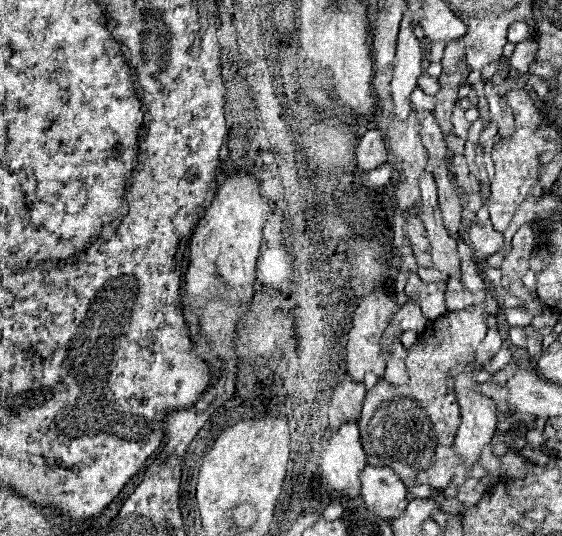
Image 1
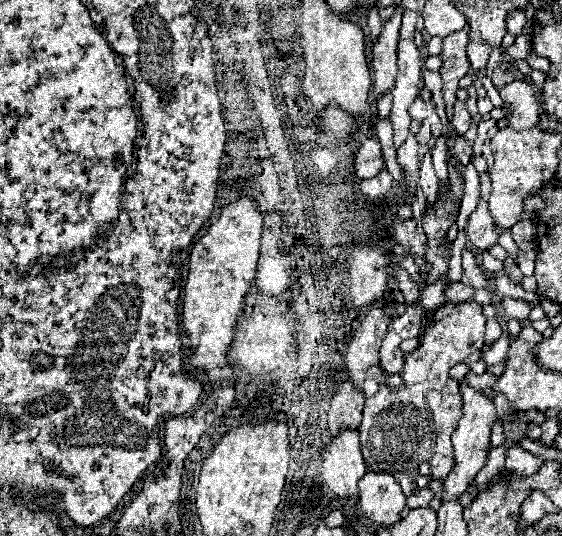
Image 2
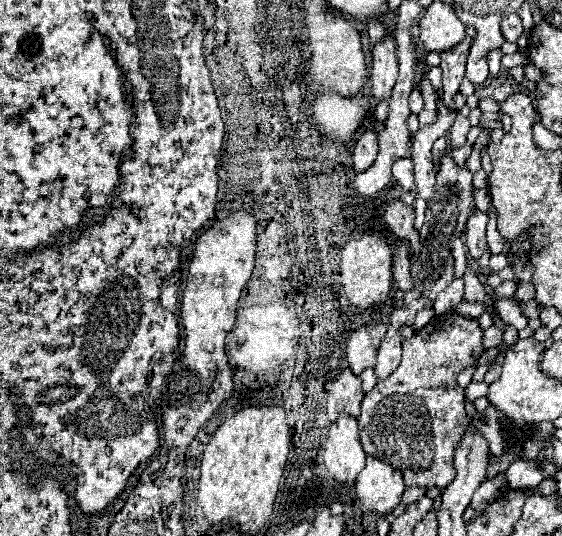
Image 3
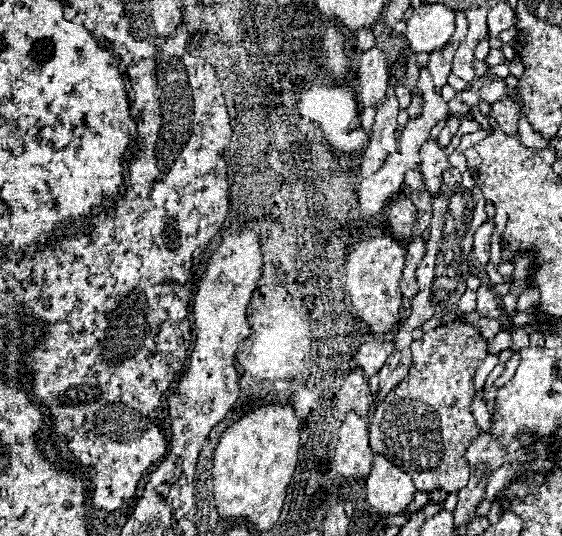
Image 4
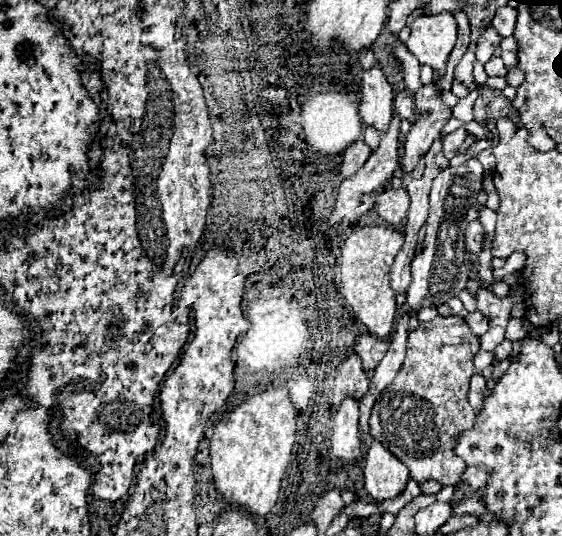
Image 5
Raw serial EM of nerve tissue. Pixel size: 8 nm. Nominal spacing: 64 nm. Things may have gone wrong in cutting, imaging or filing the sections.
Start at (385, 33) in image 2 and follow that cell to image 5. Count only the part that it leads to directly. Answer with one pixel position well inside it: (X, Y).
(376, 110)

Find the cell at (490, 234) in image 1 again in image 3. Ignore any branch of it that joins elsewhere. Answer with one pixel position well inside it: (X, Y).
(476, 229)

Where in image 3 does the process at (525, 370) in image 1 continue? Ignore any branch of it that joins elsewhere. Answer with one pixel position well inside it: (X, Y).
(525, 394)

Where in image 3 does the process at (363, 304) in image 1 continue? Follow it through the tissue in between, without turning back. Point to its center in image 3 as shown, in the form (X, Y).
(362, 347)

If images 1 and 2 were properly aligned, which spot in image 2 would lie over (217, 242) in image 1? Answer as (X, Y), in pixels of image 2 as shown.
(217, 251)

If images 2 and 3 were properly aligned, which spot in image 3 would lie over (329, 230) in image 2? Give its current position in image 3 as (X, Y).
(329, 221)

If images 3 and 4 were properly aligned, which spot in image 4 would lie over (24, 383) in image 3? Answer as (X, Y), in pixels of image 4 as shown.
(35, 388)

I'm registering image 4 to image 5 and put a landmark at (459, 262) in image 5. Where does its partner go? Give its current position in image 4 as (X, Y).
(463, 271)

